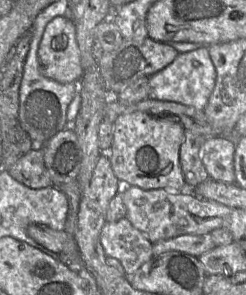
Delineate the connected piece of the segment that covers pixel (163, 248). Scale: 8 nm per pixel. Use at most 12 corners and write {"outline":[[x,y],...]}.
{"outline":[[210,233],[152,244],[153,255],[177,250],[199,257],[215,247]]}

